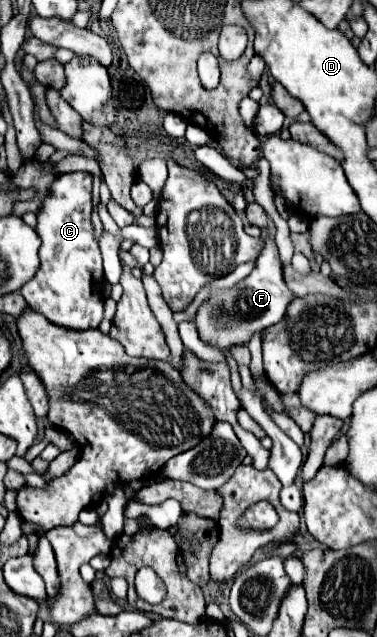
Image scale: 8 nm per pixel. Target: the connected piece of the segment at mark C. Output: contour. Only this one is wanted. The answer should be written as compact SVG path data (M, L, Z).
M81 171L63 173L59 179L55 179L37 215L37 233L41 237L41 267L35 277L19 291L33 311L39 311L59 327L75 331L97 329L103 321L101 289L105 277L101 267L101 251L93 237L91 225L91 185L91 173Z

